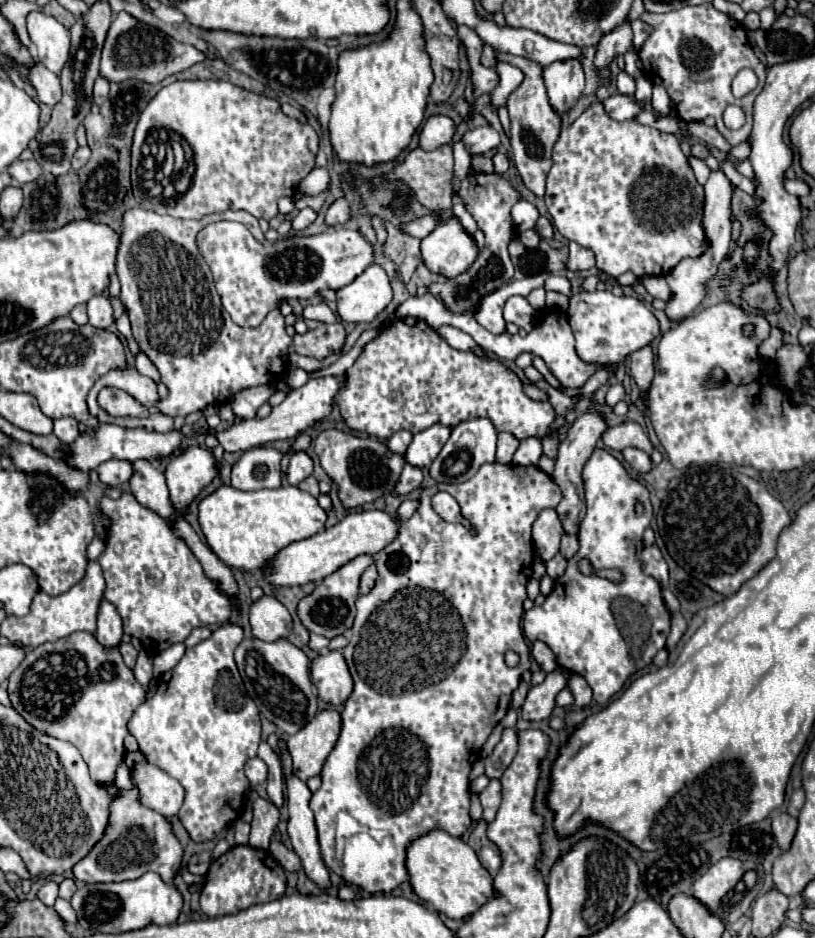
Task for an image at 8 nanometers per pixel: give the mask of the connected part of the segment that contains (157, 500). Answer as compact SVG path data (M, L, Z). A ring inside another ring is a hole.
M149 460L133 462L133 476L129 480L129 490L143 506L153 508L159 516L167 518L173 512L165 476L163 472L155 470Z

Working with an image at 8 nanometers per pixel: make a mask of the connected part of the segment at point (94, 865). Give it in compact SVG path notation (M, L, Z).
M133 784L129 790L117 790L109 804L109 824L103 838L93 850L73 866L73 876L79 882L123 882L135 880L145 872L157 872L165 882L171 882L183 862L183 846L173 832L171 822L155 810L139 802L139 790Z

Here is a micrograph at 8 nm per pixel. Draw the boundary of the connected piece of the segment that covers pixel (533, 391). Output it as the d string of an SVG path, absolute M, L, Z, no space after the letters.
M521 380L521 388L523 388L523 392L529 396L529 398L533 398L533 400L547 400L547 396L545 396L545 392L541 392L535 384L531 384L529 380Z

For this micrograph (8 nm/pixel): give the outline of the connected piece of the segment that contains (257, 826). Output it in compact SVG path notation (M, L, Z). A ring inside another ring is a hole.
M257 800L252 806L253 819L250 823L249 845L254 848L267 850L273 835L273 828L279 822L279 810L267 802Z

